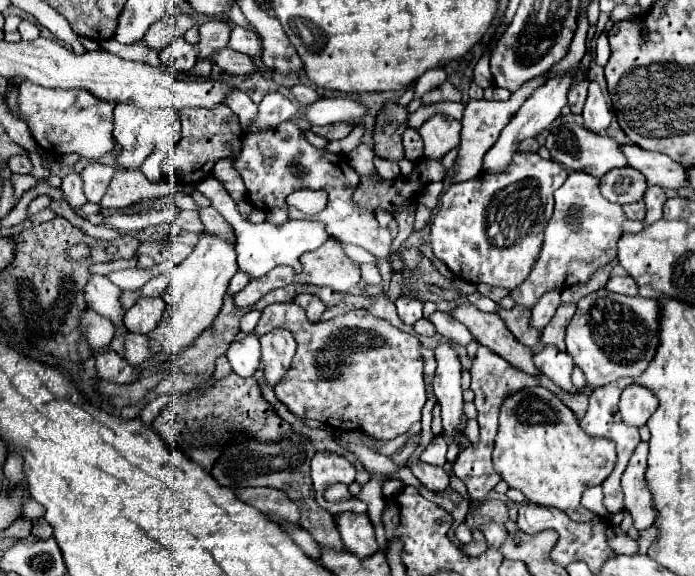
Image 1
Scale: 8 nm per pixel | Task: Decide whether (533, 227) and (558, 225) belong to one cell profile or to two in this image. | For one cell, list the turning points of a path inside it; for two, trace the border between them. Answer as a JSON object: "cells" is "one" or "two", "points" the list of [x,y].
{"cells":"two","points":[[511,290],[525,282],[526,277],[529,277],[533,266],[537,263],[544,242],[544,231],[554,212],[554,193],[565,183],[570,171]]}

